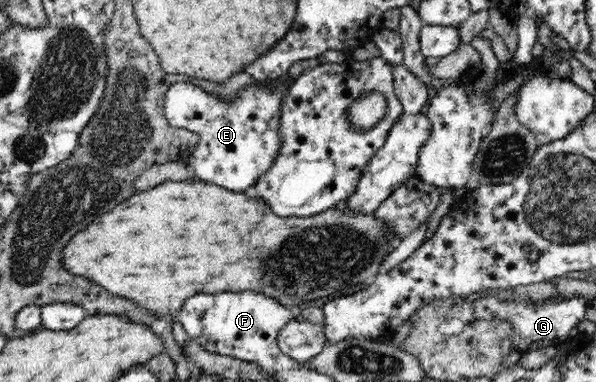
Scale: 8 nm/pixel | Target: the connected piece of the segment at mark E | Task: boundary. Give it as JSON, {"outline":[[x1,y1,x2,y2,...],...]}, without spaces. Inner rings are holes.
{"outline":[[177,82,170,86,165,94,164,117,176,129,188,129,199,134,198,144,189,156,187,164,197,174,197,178,204,183,212,183,223,189,242,193,262,176,272,162,276,160,276,152,280,148,280,107,283,96,287,93,286,87,279,89,266,89,264,82,256,87,247,86,239,92,238,98,233,101,219,100,219,96,212,95,203,87,194,83]]}

